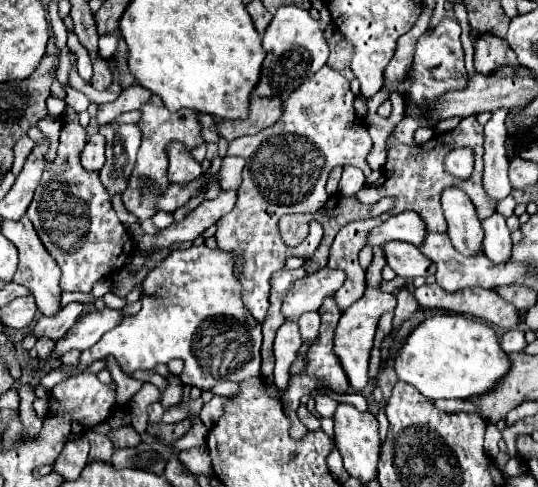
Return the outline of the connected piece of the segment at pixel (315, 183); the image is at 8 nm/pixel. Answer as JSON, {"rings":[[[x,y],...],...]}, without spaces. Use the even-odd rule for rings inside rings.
{"rings":[[[324,66],[282,102],[282,114],[274,126],[252,136],[240,136],[226,146],[226,156],[244,158],[246,166],[236,206],[220,218],[216,240],[218,248],[236,252],[236,274],[244,286],[242,300],[258,322],[268,312],[272,274],[282,270],[290,256],[308,260],[322,240],[322,226],[312,220],[308,238],[296,248],[286,246],[278,228],[280,218],[284,214],[318,212],[326,204],[324,186],[332,168],[358,166],[366,176],[372,172],[366,162],[372,150],[372,138],[364,120],[354,110],[354,98],[350,82],[336,70]]]}

